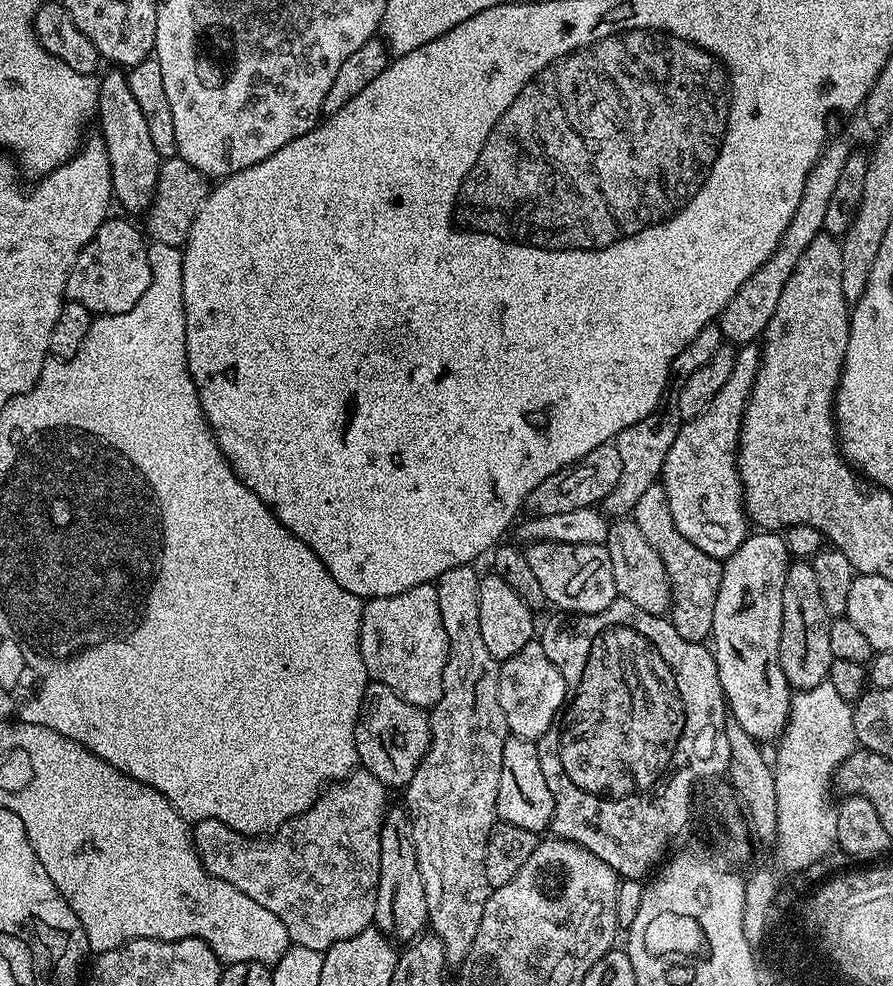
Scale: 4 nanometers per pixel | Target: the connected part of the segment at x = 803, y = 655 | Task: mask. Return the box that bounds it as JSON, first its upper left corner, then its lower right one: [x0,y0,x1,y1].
[780,563,833,689]

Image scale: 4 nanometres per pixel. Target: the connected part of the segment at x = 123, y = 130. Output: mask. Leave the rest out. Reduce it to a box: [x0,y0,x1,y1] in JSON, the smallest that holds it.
[96,70,162,213]

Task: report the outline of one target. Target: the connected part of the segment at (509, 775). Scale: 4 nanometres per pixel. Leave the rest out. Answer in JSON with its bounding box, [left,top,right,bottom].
[496,735,554,833]

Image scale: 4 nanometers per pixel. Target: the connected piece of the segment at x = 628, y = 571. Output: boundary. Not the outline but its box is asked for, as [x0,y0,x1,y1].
[606,518,672,616]

